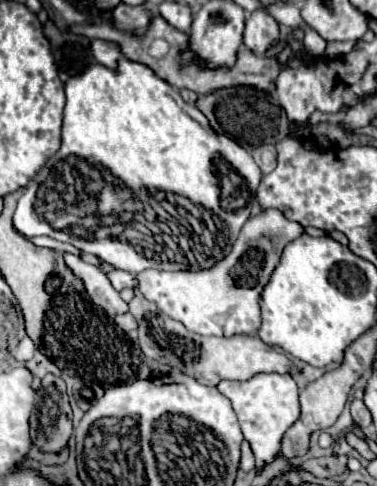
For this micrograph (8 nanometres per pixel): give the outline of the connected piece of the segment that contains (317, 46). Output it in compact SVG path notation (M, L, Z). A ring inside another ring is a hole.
M305 30L303 46L305 46L305 50L307 50L309 54L313 54L313 56L321 56L325 44L327 44L327 42L325 42L319 34L315 34L315 30Z

